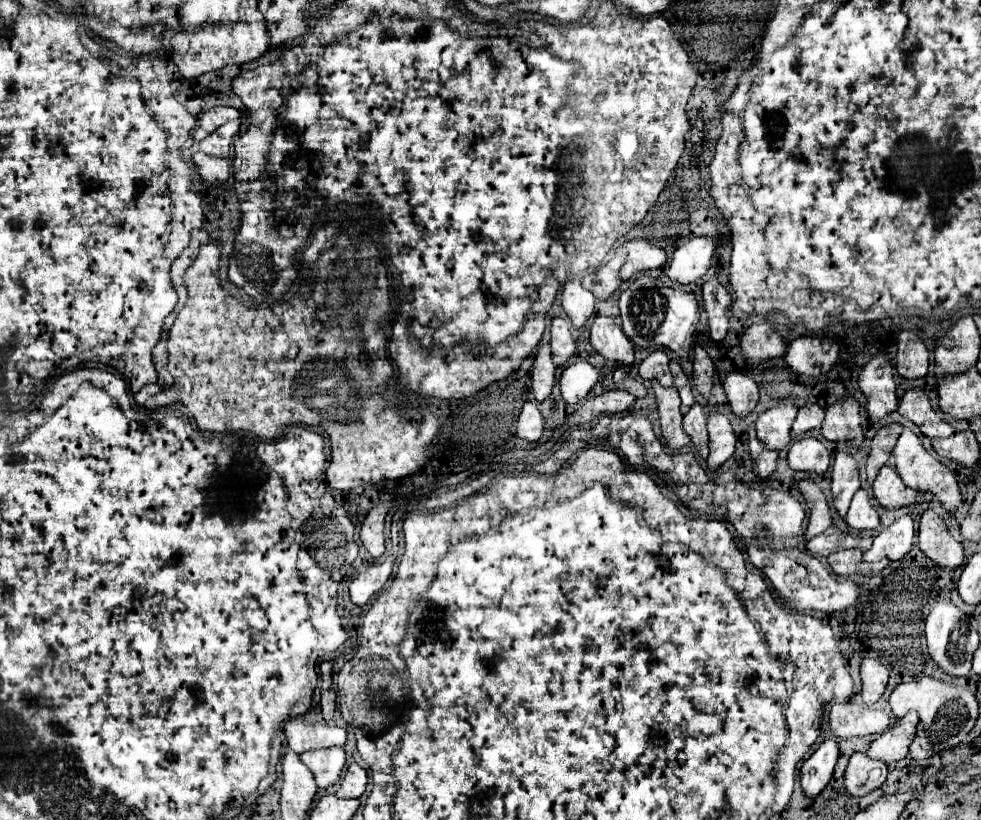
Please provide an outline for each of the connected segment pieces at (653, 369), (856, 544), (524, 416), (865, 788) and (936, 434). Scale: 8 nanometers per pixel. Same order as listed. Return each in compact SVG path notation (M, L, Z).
M663 350L651 352L641 364L639 364L639 376L645 380L659 380L661 386L673 386L673 374L669 370L669 356Z
M831 526L823 534L811 538L807 542L807 550L817 556L829 556L829 554L833 554L837 550L845 550L845 548L861 548L865 552L867 548L871 548L871 542L873 542L871 536L861 536L861 534L855 536L855 534L841 532L837 526Z
M525 402L521 414L519 414L519 422L517 422L517 434L529 442L537 442L541 438L545 430L545 418L541 416L537 402Z
M855 752L845 770L845 788L851 796L865 796L887 780L887 764Z
M909 388L901 398L899 414L915 422L921 434L925 434L927 438L947 438L955 432L953 426L939 418L939 414L933 410L925 388Z

